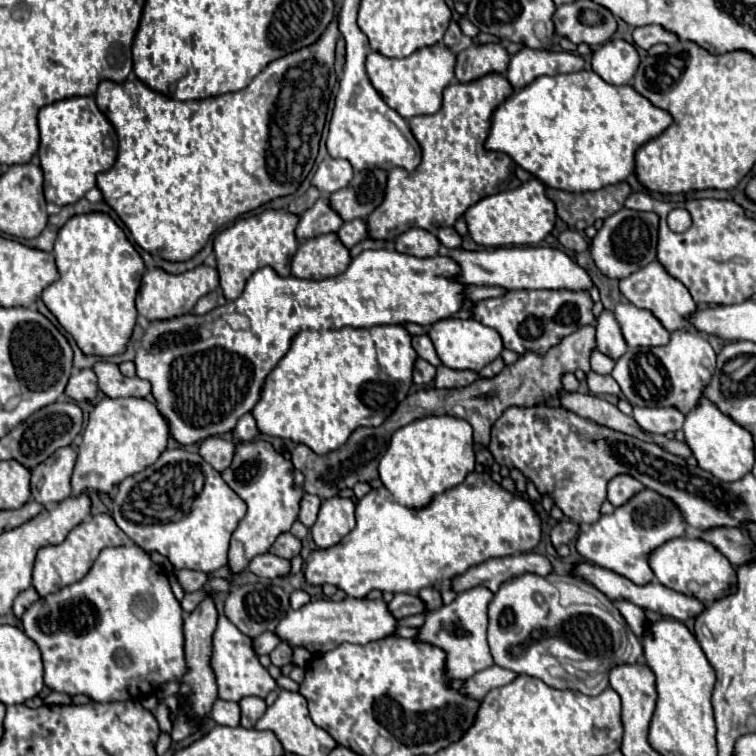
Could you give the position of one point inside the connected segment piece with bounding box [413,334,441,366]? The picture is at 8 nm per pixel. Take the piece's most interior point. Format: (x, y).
(423, 346)

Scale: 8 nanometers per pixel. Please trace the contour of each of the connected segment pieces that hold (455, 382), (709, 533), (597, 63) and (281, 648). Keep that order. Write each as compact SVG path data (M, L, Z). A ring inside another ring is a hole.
M439 366L437 376L435 376L435 386L437 388L459 388L459 386L469 386L475 380L479 380L479 372L451 370L447 366Z
M713 528L699 534L701 540L713 544L733 566L741 566L755 556L753 542L739 528Z
M609 40L593 54L593 70L609 84L621 86L629 84L637 66L639 66L639 54L633 44L625 40Z
M281 642L281 644L277 644L277 648L269 654L269 658L271 658L271 664L275 664L275 666L285 666L285 664L289 664L291 662L291 658L293 658L293 648L289 646L289 644L285 644L285 642Z

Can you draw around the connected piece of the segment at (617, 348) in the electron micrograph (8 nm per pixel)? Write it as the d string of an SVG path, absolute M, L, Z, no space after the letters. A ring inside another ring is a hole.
M603 310L599 316L597 316L597 322L595 322L595 328L597 328L597 348L611 356L613 360L621 358L627 350L627 344L625 344L625 338L621 334L621 328L613 316L611 310Z

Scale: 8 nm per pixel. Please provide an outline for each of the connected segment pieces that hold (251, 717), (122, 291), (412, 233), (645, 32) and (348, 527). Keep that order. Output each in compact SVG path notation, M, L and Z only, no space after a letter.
M253 696L241 698L239 706L241 706L241 726L243 726L243 728L253 728L255 722L257 722L257 720L265 714L265 710L267 710L265 700L263 700L263 698L253 698Z
M89 212L89 214L77 214L71 216L65 226L59 230L53 256L57 262L57 268L61 272L61 278L53 284L47 286L43 292L43 302L45 306L55 314L59 324L75 338L79 348L85 354L95 354L95 356L115 356L123 352L131 330L137 320L137 310L135 310L135 296L139 290L141 274L145 272L145 264L133 242L125 236L123 228L103 212Z
M409 228L405 234L399 234L395 240L395 250L403 254L411 254L417 258L437 256L439 254L439 240L427 230L421 228Z
M641 26L641 28L633 30L633 40L643 50L649 50L651 46L655 46L659 42L671 46L677 42L677 36L669 34L669 30L665 30L663 26Z
M333 496L321 502L319 518L311 528L313 540L319 548L329 548L341 542L345 534L355 528L355 504L351 498Z

